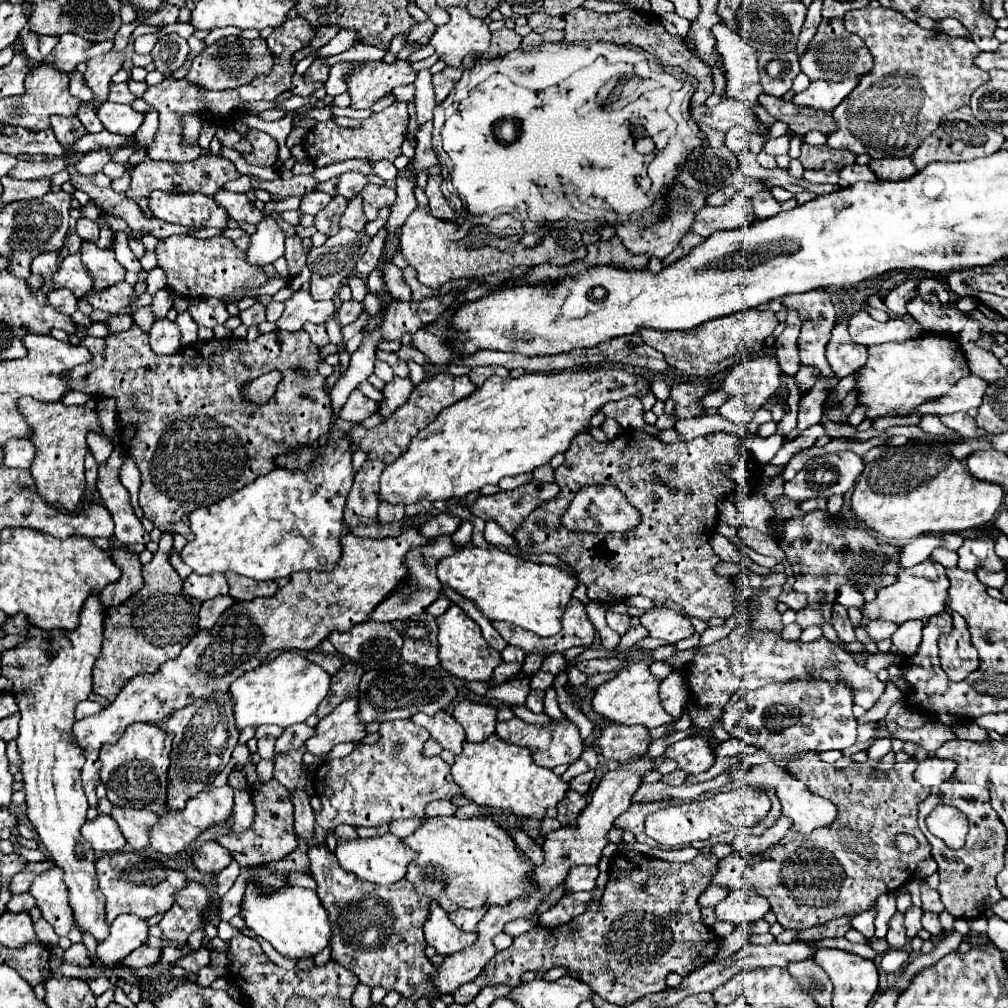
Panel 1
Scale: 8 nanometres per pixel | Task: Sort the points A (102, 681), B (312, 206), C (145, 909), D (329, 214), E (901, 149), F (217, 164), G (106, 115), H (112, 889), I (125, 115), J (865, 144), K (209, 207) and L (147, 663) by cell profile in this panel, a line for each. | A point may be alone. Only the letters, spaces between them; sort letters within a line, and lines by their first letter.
A L
B
C H
D
E J
F
G I
K

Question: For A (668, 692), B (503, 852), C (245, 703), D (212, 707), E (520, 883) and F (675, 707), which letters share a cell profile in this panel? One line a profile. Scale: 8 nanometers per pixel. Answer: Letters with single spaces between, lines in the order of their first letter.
A F
B E
C
D

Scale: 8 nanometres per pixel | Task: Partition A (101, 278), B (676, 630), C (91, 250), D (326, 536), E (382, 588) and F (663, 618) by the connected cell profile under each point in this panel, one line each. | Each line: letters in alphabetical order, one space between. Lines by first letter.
A C
B F
D
E

